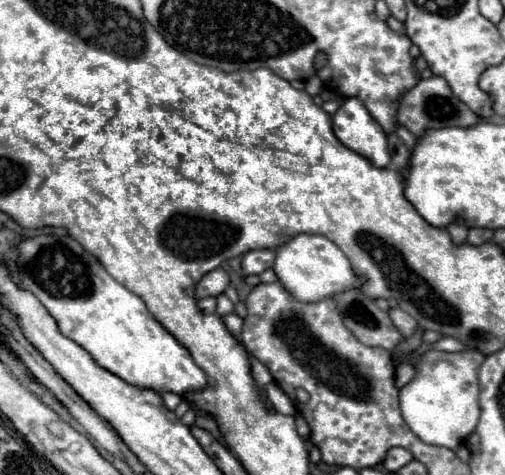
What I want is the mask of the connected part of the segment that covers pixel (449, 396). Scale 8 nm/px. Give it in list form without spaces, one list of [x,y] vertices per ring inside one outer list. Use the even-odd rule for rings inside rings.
[[[426,351],[416,365],[416,377],[400,389],[400,409],[406,425],[430,445],[456,451],[476,429],[478,405],[478,367],[484,361],[480,351],[444,353]]]

